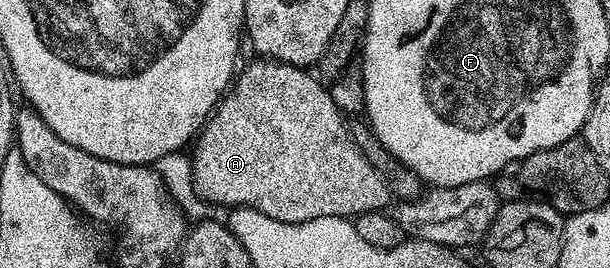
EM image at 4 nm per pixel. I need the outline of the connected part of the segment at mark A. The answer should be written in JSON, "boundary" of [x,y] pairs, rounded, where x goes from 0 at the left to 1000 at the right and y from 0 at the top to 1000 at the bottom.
{"boundary":[[[423,228],[430,231],[389,265],[382,328],[366,351],[316,534],[311,679],[318,720],[333,757],[372,776],[405,769],[446,806],[446,821],[464,821],[467,784],[502,784],[495,791],[505,821],[525,806],[574,821],[611,784],[631,787],[633,754],[641,750],[636,701],[574,519],[564,437],[534,340],[539,332],[507,257],[470,231]]]}

